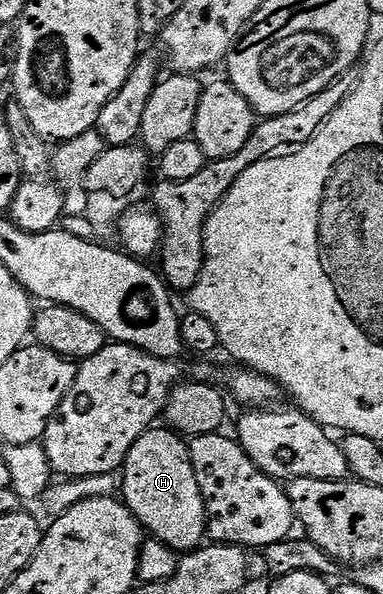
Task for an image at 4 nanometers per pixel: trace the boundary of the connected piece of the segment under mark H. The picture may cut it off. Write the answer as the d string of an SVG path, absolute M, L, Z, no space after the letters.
M170 428L159 429L147 430L129 448L121 467L121 498L150 537L167 542L177 552L190 552L208 533L207 504L193 472L188 443Z

